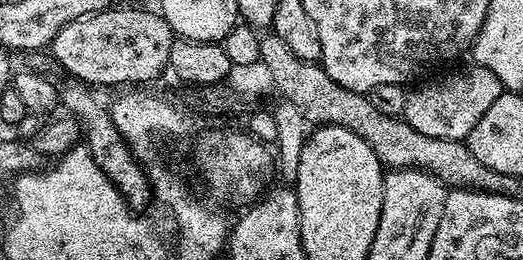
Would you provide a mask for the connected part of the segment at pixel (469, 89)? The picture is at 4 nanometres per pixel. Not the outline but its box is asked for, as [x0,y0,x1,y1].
[403,66,502,140]

